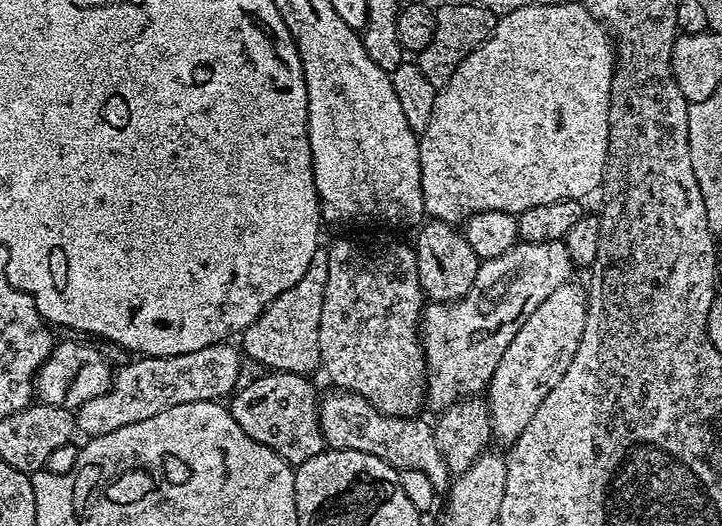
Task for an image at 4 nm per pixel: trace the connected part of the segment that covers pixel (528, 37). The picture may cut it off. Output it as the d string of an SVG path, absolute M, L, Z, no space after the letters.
M582 2L576 4L548 4L522 6L513 12L505 12L497 19L494 30L474 51L454 70L450 82L439 89L430 114L426 130L419 133L420 173L422 174L422 202L425 213L433 220L441 220L453 226L463 225L469 216L482 210L502 210L519 214L530 206L546 206L546 202L559 200L583 201L592 191L604 183L608 139L610 138L610 90L612 74L616 71L614 40L607 28L586 10Z

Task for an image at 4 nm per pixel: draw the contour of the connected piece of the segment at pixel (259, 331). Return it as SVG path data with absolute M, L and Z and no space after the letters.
M318 246L310 266L302 278L290 290L282 290L274 302L242 333L242 352L245 357L265 364L273 372L299 372L312 374L320 368L318 350L318 322L322 322L322 298L326 294L326 270L328 269L327 247Z

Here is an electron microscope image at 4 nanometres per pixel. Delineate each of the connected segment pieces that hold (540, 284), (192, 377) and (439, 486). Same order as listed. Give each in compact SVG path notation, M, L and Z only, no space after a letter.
M563 240L534 242L533 244L517 242L510 250L506 250L506 254L480 262L480 269L474 278L474 286L470 286L470 290L465 296L451 302L429 303L422 313L422 347L424 350L424 371L426 373L427 407L429 409L432 407L433 413L439 414L452 404L457 404L460 400L466 400L483 393L487 389L494 370L498 370L498 362L502 362L502 354L506 354L506 346L510 346L510 342L514 342L514 334L518 334L518 330L522 330L522 322L526 322L526 318L530 318L530 314L534 314L534 310L538 310L538 306L542 306L542 302L546 302L547 296L554 294L554 290L558 290L558 286L569 283L573 279L572 271L574 271L574 265Z
M225 342L206 346L202 350L190 350L190 354L140 356L131 360L128 365L117 367L106 394L98 394L98 398L90 398L90 402L75 409L76 432L85 432L85 437L88 438L105 436L110 434L110 430L122 430L122 426L130 426L130 422L154 418L154 414L170 410L170 406L207 400L220 402L231 397L234 389L241 383L242 352L234 345L235 343Z
M332 390L325 400L323 397L319 401L319 405L320 429L328 448L374 454L374 458L382 458L382 462L397 470L422 470L422 474L430 478L430 486L434 486L437 494L447 493L450 473L446 460L442 458L442 450L438 450L434 427L429 421L427 424L421 418L387 416L366 402L366 398L343 390Z

